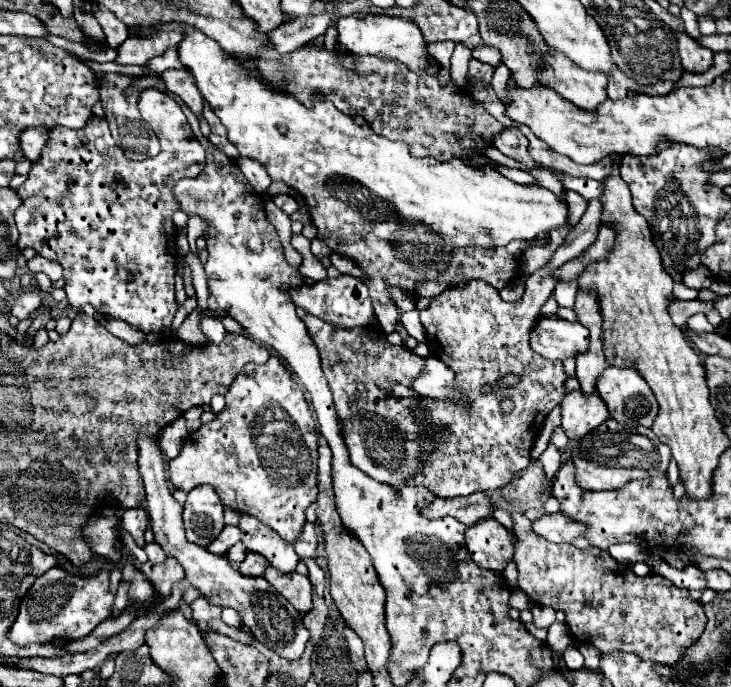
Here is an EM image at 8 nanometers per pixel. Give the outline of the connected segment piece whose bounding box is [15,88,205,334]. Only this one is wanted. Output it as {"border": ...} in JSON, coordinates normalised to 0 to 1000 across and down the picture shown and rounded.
{"border":[[[201,128],[190,140],[189,160],[193,172],[215,192],[220,224],[193,236],[176,233],[157,210],[144,172],[127,169],[111,189],[70,186],[67,207],[53,236],[45,239],[34,268],[23,274],[31,291],[21,309],[26,332],[26,361],[45,361],[53,373],[81,381],[86,390],[89,428],[97,451],[124,443],[135,457],[168,466],[196,486],[220,486],[242,454],[239,443],[239,396],[245,367],[239,358],[237,311],[245,306],[237,285],[237,268],[256,256],[269,256],[280,242],[280,221],[264,198],[261,183],[248,154],[218,128]]]}

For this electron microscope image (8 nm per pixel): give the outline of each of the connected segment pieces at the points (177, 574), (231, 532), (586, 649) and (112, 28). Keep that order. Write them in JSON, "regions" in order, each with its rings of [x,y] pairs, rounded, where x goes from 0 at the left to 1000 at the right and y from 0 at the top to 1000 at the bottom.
{"regions":[[[[228,812],[226,821],[198,818],[190,830],[193,830],[193,836],[196,836],[209,853],[218,853],[218,868],[220,868],[220,873],[231,870],[237,850],[239,850],[239,847],[248,847],[248,844],[253,841],[250,827],[248,827],[237,812]]],[[[308,766],[305,771],[302,771],[302,777],[297,780],[297,786],[291,786],[286,795],[283,795],[283,801],[289,801],[289,803],[294,803],[294,806],[308,806],[319,792],[324,792],[327,789],[327,769],[324,766]]],[[[795,937],[795,940],[792,940],[792,949],[798,952],[803,972],[819,972],[822,952],[819,952],[819,946],[817,946],[814,940],[808,940],[808,937]]],[[[133,6],[130,15],[127,15],[127,23],[138,35],[138,41],[141,41],[141,47],[146,52],[146,61],[149,61],[152,70],[166,67],[166,55],[174,55],[176,52],[174,38],[152,15],[146,15],[144,9]]]]}

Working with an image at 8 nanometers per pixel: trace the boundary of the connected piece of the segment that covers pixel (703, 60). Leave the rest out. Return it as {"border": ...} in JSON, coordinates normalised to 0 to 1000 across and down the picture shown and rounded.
{"border":[[[937,47],[926,49],[926,61],[929,61],[932,93],[940,105],[962,108],[975,96],[975,76],[970,70],[951,64],[951,58],[943,55]]]}

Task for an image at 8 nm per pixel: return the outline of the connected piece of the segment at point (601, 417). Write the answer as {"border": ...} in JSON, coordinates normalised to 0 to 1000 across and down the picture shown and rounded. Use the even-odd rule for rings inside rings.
{"border":[[[792,568],[773,574],[773,579],[767,582],[767,597],[770,597],[767,620],[781,640],[800,638],[806,629],[822,620],[833,606],[817,571],[808,576],[798,576]]]}

